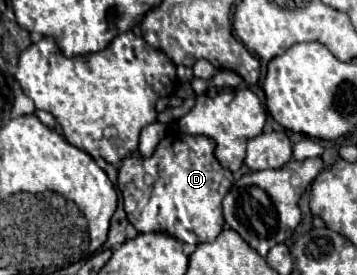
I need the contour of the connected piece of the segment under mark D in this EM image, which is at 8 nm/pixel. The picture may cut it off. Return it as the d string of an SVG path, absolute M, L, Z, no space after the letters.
M170 132L156 146L150 158L142 158L140 152L132 152L122 160L118 170L118 188L124 198L124 210L130 224L138 232L168 232L186 244L214 242L222 230L222 198L232 188L232 172L222 168L214 156L216 142L208 136L190 136L182 132Z

